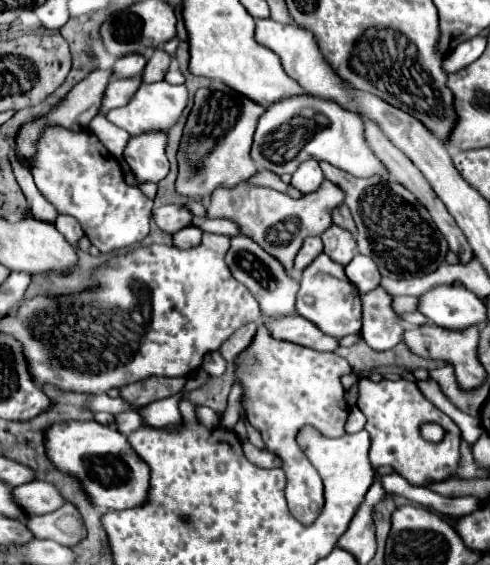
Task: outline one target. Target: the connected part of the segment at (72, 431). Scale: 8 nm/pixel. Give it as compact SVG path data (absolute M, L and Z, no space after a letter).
M70 421L70 423L58 423L52 425L46 431L46 449L50 461L66 473L72 473L80 477L88 497L92 499L92 505L102 511L122 511L122 509L132 509L134 505L144 505L148 501L148 479L150 479L150 469L140 457L136 457L136 451L132 445L128 445L128 437L122 435L118 429L112 429L108 425L102 425L98 421Z

